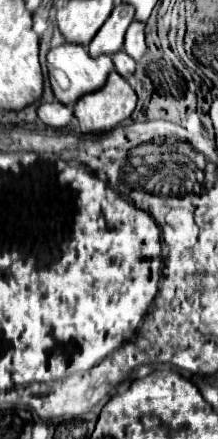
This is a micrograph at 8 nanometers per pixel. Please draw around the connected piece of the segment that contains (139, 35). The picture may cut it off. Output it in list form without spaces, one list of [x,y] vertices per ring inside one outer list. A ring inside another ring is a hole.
[[[133,21],[127,29],[127,35],[125,35],[125,53],[129,57],[133,57],[135,61],[139,61],[145,53],[145,33],[143,33],[145,25],[139,23],[139,21]]]

